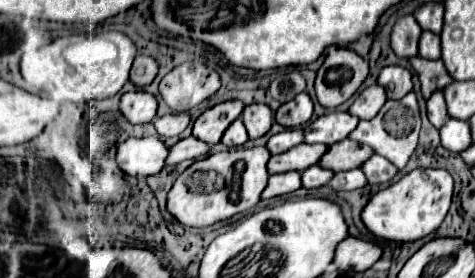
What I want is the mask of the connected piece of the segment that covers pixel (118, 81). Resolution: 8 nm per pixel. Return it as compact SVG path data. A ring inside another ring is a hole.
M102 32L96 36L66 36L58 38L34 52L22 56L20 74L24 82L36 88L46 98L68 102L90 102L112 98L128 80L136 46L120 32Z

